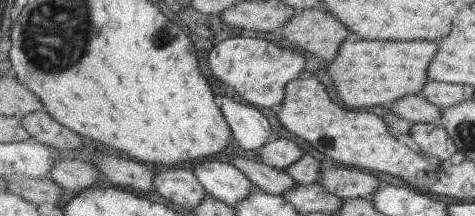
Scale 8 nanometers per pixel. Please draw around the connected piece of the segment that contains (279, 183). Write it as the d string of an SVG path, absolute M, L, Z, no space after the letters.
M234 156L230 162L242 170L256 187L272 195L283 196L286 190L291 190L298 185L297 181L286 170L272 167L263 161L252 161L244 157Z

